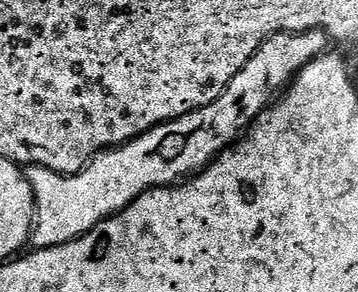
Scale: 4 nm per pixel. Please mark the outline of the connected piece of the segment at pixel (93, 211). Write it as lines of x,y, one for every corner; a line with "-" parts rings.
321,28
312,32
279,32
275,36
270,36
257,50
257,54
253,54
253,58
245,62
245,66
235,75
233,82
229,82
229,86
221,94
221,98
217,98
217,102
171,120
167,124
158,124
153,130
141,134
120,148
100,152
92,160
91,165
84,172
78,172
76,176
62,176
53,170
28,167
27,181
31,183
35,195
35,227
31,233
30,243
35,248
52,248
67,244
70,240
75,240
93,230
93,226
97,226
101,221
110,220
112,216
128,208
141,194
154,188
169,188
172,184
190,180
192,176
202,172
226,148
236,143
290,88
291,81
300,70
328,51
327,44
329,45
329,37

